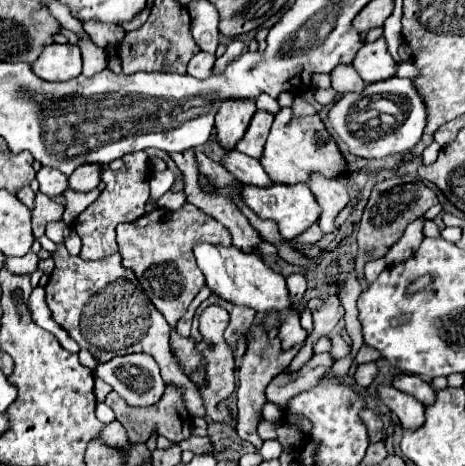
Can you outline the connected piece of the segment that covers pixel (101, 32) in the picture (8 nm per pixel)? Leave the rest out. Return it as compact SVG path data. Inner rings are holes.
M81 20L83 24L83 30L89 34L91 42L99 48L105 48L107 44L119 44L125 30L117 24L107 24L107 22L101 22L101 20Z

